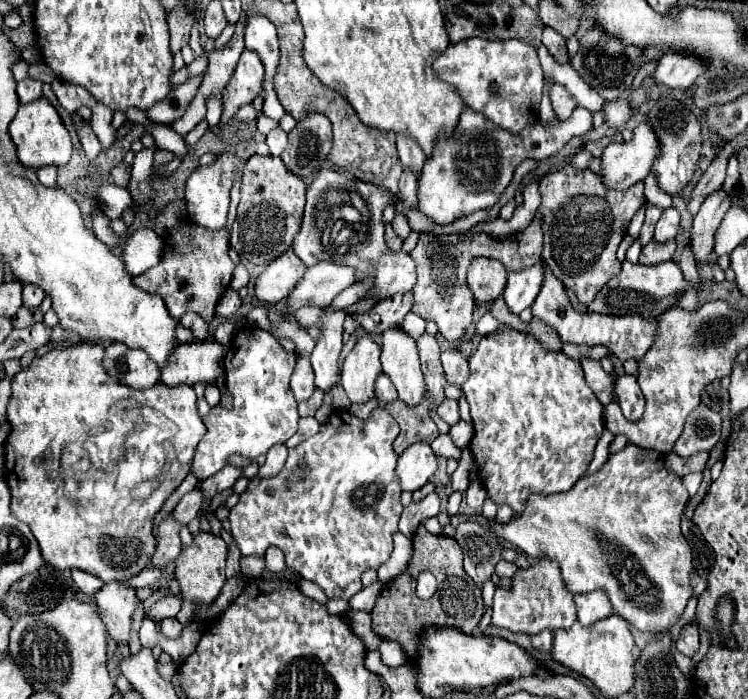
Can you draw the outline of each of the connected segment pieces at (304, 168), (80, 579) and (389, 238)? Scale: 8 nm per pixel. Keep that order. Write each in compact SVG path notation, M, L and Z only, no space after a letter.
M308 114L294 130L288 132L288 146L282 152L284 164L298 176L310 178L324 168L334 168L330 162L332 126L324 114Z
M72 570L72 578L74 578L76 586L88 596L92 596L96 590L100 590L104 586L104 582L100 578L96 578L84 570Z
M386 224L386 246L390 252L400 252L400 248L402 248L402 240L394 234L390 224Z

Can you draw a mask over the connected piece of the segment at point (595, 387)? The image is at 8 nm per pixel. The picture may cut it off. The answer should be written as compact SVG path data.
M582 360L580 364L584 370L584 378L586 378L590 390L600 400L600 404L610 404L614 398L614 378L610 374L606 374L600 368L600 362L596 362L596 360Z

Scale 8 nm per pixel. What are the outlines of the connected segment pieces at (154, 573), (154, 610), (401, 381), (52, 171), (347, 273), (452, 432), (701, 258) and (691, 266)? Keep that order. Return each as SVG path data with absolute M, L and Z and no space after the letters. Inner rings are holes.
M146 568L142 570L138 576L126 580L124 584L126 586L132 586L132 588L144 588L144 586L152 586L156 580L160 580L160 576L164 574L164 568L162 570L154 570L154 568Z
M164 596L148 610L146 618L154 622L162 622L164 618L174 618L180 612L180 606L182 606L182 600L178 596Z
M400 326L384 330L380 340L384 374L394 382L400 400L404 400L408 406L416 406L426 394L416 340Z
M44 166L38 170L38 180L48 186L48 188L54 188L56 186L56 166Z
M320 262L306 270L298 286L288 294L286 302L292 310L302 306L328 306L342 290L352 286L356 278L358 272L352 266Z
M460 420L460 422L450 427L448 434L454 445L458 446L460 450L464 450L464 448L470 445L474 435L474 429L472 424Z
M716 190L706 196L704 204L700 206L700 212L694 216L694 224L690 230L690 246L694 250L696 262L710 262L714 248L714 232L730 206L732 198L724 190Z
M686 244L686 246L682 248L682 252L680 252L680 262L678 262L678 266L680 266L680 270L684 272L686 280L690 280L690 282L700 282L698 272L696 272L696 262L694 262L694 258L692 258L692 252L690 252L690 246L688 246L688 244Z

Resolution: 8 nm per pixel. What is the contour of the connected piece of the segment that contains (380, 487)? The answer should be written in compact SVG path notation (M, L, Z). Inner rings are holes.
M376 408L376 410L370 414L368 420L360 420L360 418L356 418L354 414L350 414L348 410L334 410L332 416L330 416L330 420L328 420L326 424L320 426L320 432L318 432L318 434L314 434L312 438L308 438L308 440L302 442L300 446L288 450L286 464L284 464L284 468L282 468L276 476L272 476L272 478L268 478L268 480L252 478L250 484L248 484L248 488L240 494L238 504L230 510L232 536L234 536L234 540L236 540L236 546L240 548L240 554L242 554L242 556L264 556L266 550L268 550L270 546L276 546L276 548L280 548L280 550L284 552L286 566L288 566L292 572L296 572L300 578L310 580L310 582L314 582L316 586L320 586L320 588L324 590L324 594L326 594L330 600L336 600L336 598L350 600L354 594L358 594L358 592L362 590L362 582L360 582L362 572L368 570L368 568L374 568L374 570L376 570L378 566L382 566L382 562L386 562L386 558L390 558L390 554L392 554L392 536L394 536L394 532L398 532L400 514L402 514L402 510L404 510L404 506L402 506L402 502L400 502L402 488L400 488L398 478L396 478L396 474L394 474L398 456L396 456L396 452L392 450L392 442L396 440L396 436L398 436L398 424L394 422L394 418L392 418L386 410ZM302 460L308 464L308 474L306 474L306 478L304 478L302 482L298 482L298 484L288 486L288 478L290 478L294 466L296 466L298 462L302 462Z

